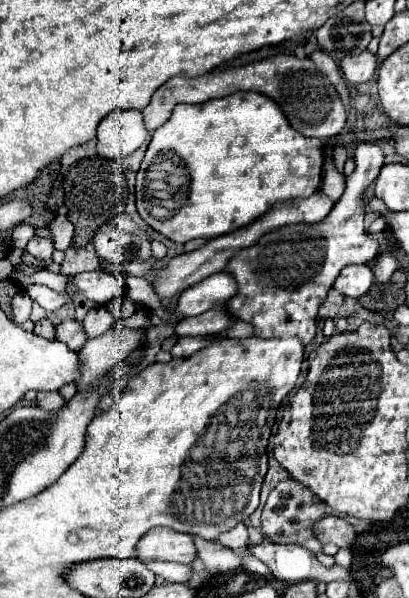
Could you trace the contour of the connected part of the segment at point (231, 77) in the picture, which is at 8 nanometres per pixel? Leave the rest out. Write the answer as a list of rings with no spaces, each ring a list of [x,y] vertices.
[[[274,55],[264,61],[228,69],[224,73],[206,73],[200,77],[172,77],[152,95],[150,105],[142,111],[144,125],[148,131],[158,129],[172,115],[174,107],[180,103],[206,103],[208,99],[226,97],[236,91],[258,91],[270,99],[274,99],[284,111],[286,119],[296,131],[302,131],[304,137],[328,139],[340,135],[346,125],[346,109],[342,107],[342,99],[338,99],[338,91],[334,85],[316,69],[312,59],[298,59],[296,55]]]

